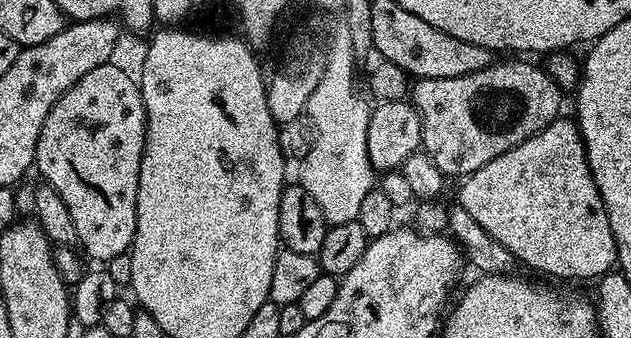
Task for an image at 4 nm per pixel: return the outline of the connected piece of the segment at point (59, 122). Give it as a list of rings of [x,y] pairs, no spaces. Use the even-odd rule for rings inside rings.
[[[108,62],[89,70],[85,78],[81,78],[68,90],[60,100],[49,110],[45,118],[45,126],[41,126],[41,134],[37,138],[34,167],[39,168],[42,179],[61,196],[69,215],[77,228],[78,247],[84,248],[95,260],[115,260],[118,256],[126,257],[131,251],[131,244],[135,241],[137,230],[137,190],[139,189],[139,175],[141,174],[141,158],[147,141],[147,111],[143,105],[143,90],[139,87],[136,77],[130,76],[123,68],[118,68],[115,62]]]

